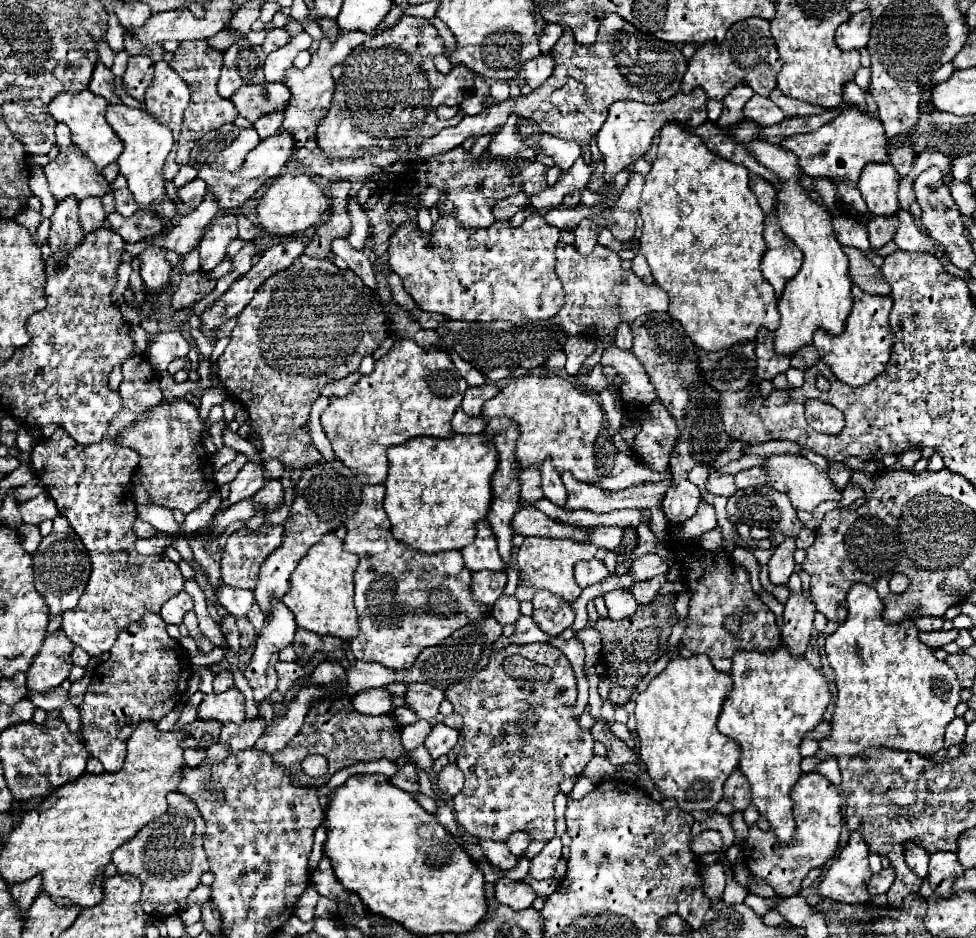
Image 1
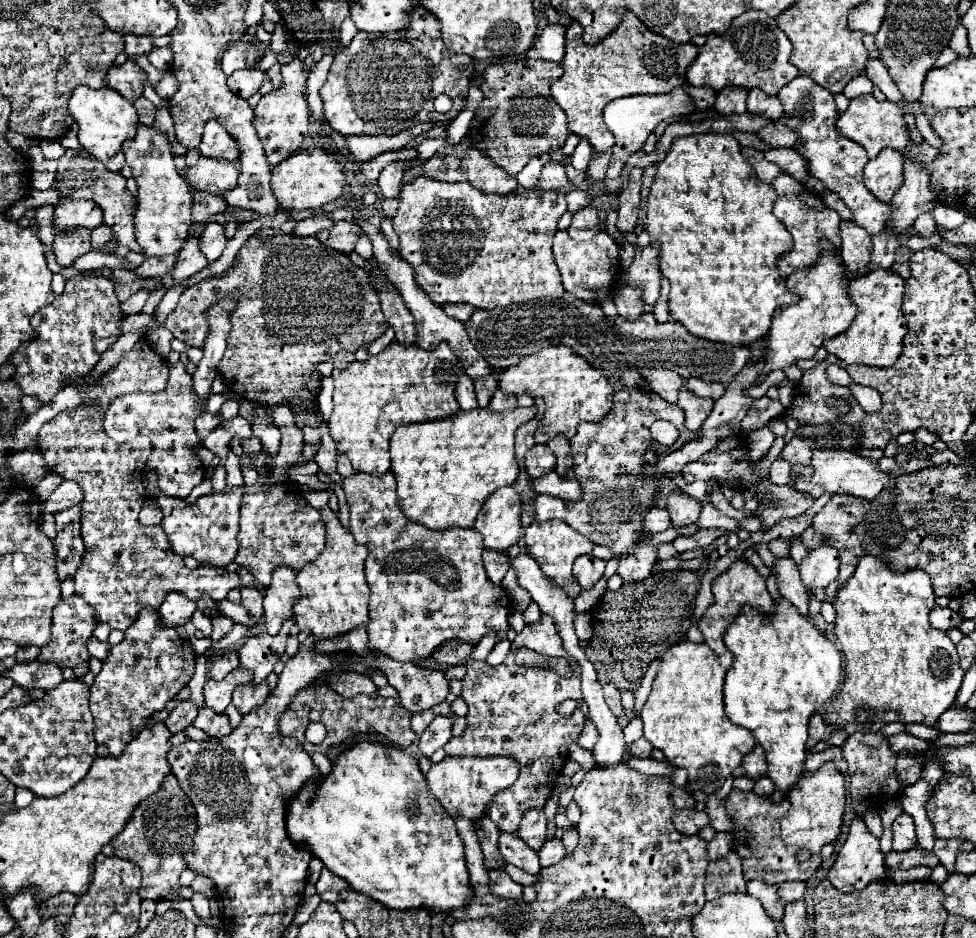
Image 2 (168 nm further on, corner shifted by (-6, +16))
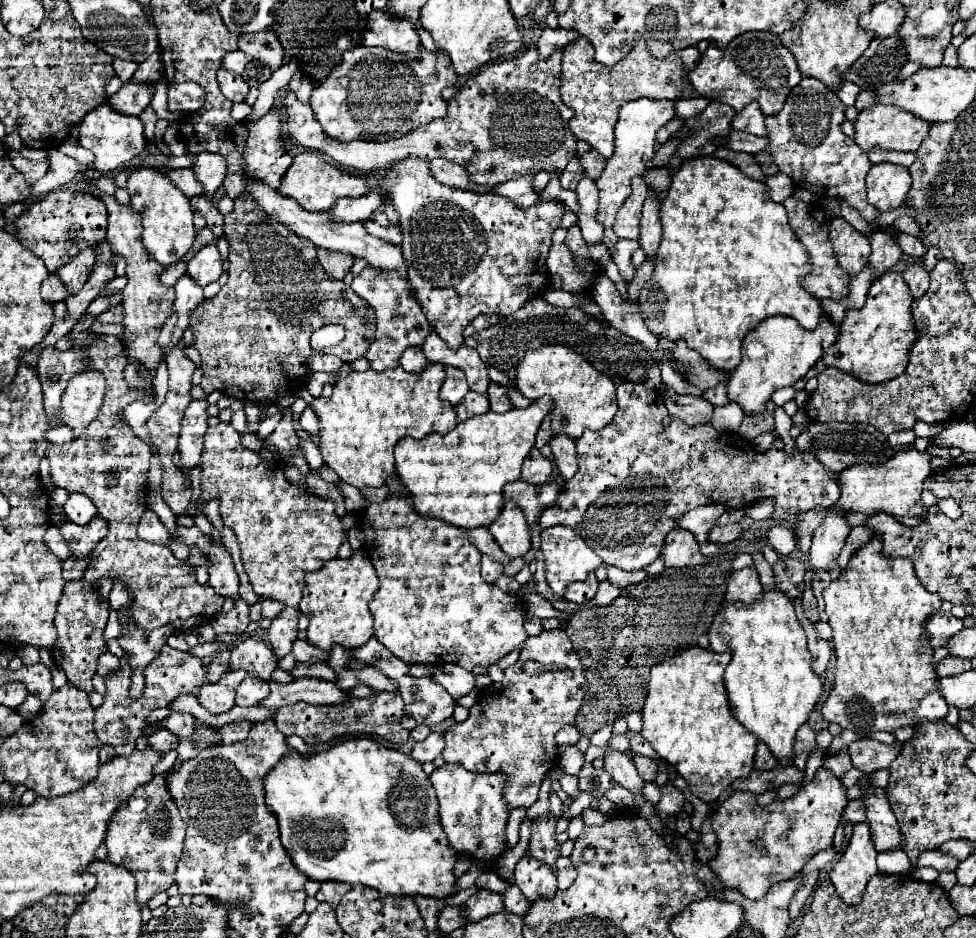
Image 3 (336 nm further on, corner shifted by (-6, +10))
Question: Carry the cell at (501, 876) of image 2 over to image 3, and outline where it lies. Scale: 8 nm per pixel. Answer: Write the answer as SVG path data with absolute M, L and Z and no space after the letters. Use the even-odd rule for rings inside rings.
M478 890L474 896L468 898L466 902L466 910L470 910L470 914L466 916L470 922L474 920L482 920L486 916L498 914L504 910L504 898L498 892L490 892L490 890Z

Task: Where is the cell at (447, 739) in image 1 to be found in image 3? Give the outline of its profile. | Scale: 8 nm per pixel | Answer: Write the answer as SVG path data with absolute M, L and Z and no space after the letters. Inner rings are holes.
M432 732L426 740L416 742L410 754L386 748L368 738L342 742L310 758L304 758L296 750L290 752L282 764L276 764L266 774L264 788L266 806L278 818L280 840L294 866L308 878L362 884L378 890L382 896L430 896L442 900L454 894L456 850L452 850L444 834L434 788L420 766L432 762L442 750L444 736Z

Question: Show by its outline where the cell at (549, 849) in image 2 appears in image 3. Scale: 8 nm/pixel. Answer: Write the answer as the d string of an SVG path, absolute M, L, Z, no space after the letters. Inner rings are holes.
M558 858L556 860L556 870L554 870L554 874L556 874L556 878L558 878L558 888L568 888L572 882L574 882L574 878L576 878L576 868L574 868L574 864L570 862L570 858Z

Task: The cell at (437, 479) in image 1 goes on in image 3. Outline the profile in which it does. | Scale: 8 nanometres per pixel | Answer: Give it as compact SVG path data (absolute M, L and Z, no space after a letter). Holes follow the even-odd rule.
M538 398L526 410L512 408L506 414L486 412L460 422L448 434L432 432L420 440L402 438L396 444L396 472L412 494L414 510L422 518L438 518L454 526L480 528L498 518L502 488L520 478L522 462L534 446L540 422L552 408L550 398Z

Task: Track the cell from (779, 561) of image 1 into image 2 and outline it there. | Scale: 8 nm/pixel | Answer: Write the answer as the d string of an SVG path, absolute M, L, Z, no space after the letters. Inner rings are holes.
M778 558L776 566L772 568L772 574L778 580L780 594L788 602L792 602L802 616L808 618L808 590L804 588L804 584L800 580L800 572L798 572L798 566L794 564L794 560L792 558Z

